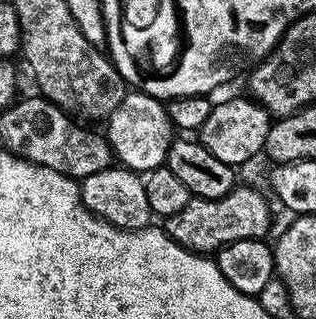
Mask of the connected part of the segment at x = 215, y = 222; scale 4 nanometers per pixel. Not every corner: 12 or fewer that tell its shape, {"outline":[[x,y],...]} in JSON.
{"outline":[[235,186],[193,196],[163,230],[179,246],[215,254],[268,237],[270,197]]}

